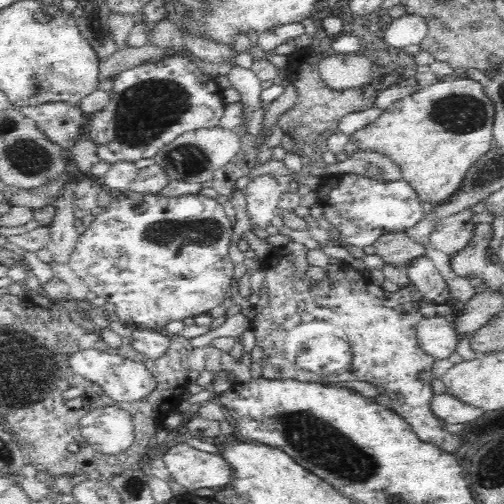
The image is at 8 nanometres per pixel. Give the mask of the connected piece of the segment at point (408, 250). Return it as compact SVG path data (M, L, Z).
M405 232L380 235L371 245L376 248L375 254L381 256L385 264L394 266L409 265L426 254L424 245L408 237Z

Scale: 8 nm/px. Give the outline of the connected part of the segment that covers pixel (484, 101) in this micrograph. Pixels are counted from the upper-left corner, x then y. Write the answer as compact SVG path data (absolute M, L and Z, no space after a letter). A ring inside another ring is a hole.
M453 76L450 78L439 79L438 82L432 86L425 87L423 90L419 90L413 95L397 100L392 105L388 106L384 110L383 114L372 122L369 126L362 128L350 135L353 143L356 144L358 150L365 152L374 152L391 159L395 164L400 165L404 180L418 193L419 199L426 204L432 204L436 206L438 204L448 204L452 200L452 196L458 192L463 184L464 178L472 168L480 162L480 160L488 153L491 149L491 143L493 140L493 122L494 122L494 104L492 100L488 99L482 91L482 85L478 82L468 79L467 77Z

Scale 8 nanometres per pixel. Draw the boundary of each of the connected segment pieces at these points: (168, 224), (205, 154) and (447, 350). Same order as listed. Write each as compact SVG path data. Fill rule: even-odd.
M128 188L113 194L110 203L94 222L77 238L67 270L82 279L87 287L114 304L120 324L144 330L164 331L172 322L182 322L188 316L207 314L226 300L226 292L234 282L234 263L230 259L232 219L215 198L198 193L168 196L162 193L134 192Z
M221 127L201 129L196 132L187 132L172 140L155 158L156 165L164 169L170 181L202 183L212 180L214 172L229 164L241 150L242 139L235 130Z
M445 317L425 318L417 326L418 342L422 350L435 360L449 359L456 352L458 333Z

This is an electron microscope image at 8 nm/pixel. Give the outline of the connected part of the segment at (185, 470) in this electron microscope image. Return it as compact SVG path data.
M178 443L169 448L162 458L171 476L189 492L227 492L238 480L236 468L224 455L205 452L187 443Z

